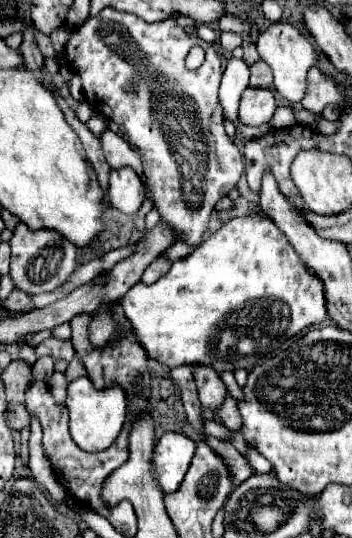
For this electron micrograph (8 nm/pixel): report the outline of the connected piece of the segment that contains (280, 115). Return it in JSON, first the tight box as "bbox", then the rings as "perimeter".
{"bbox":[269,106,297,128],"perimeter":[[[287,106],[277,108],[273,118],[271,118],[271,122],[269,122],[269,126],[273,126],[273,128],[289,128],[289,126],[295,126],[295,124],[297,122],[293,118],[293,110],[287,108]]]}

